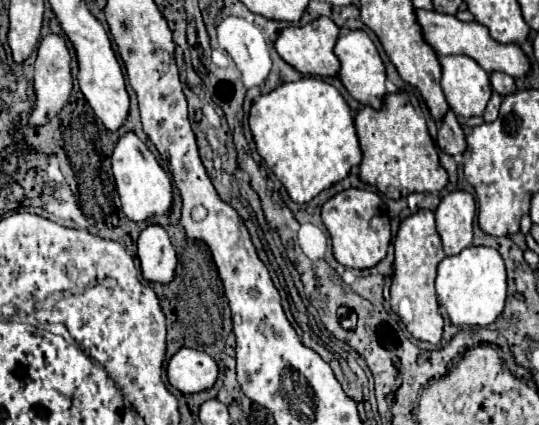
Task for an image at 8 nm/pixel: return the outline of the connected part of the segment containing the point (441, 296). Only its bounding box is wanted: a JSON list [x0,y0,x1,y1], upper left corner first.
[436,246,506,326]

